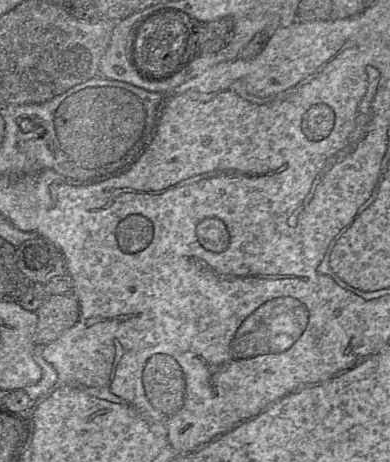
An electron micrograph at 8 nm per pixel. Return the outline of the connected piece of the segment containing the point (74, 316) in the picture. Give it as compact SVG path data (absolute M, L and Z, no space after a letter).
M73 291L52 294L35 310L37 325L35 344L46 345L56 340L79 319L80 306Z

